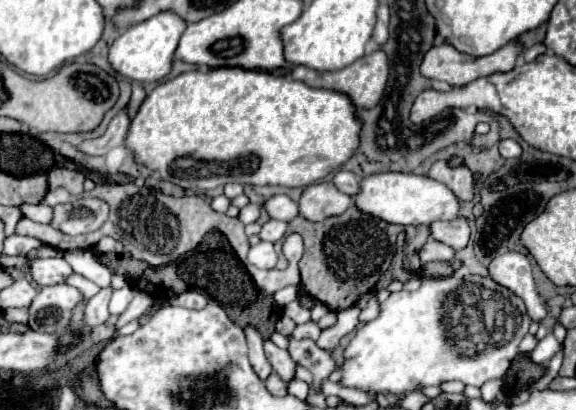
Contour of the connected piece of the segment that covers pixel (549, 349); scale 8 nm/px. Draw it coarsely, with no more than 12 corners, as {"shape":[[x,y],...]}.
{"shape":[[552,334],[536,344],[528,358],[536,364],[548,364],[558,350]]}

